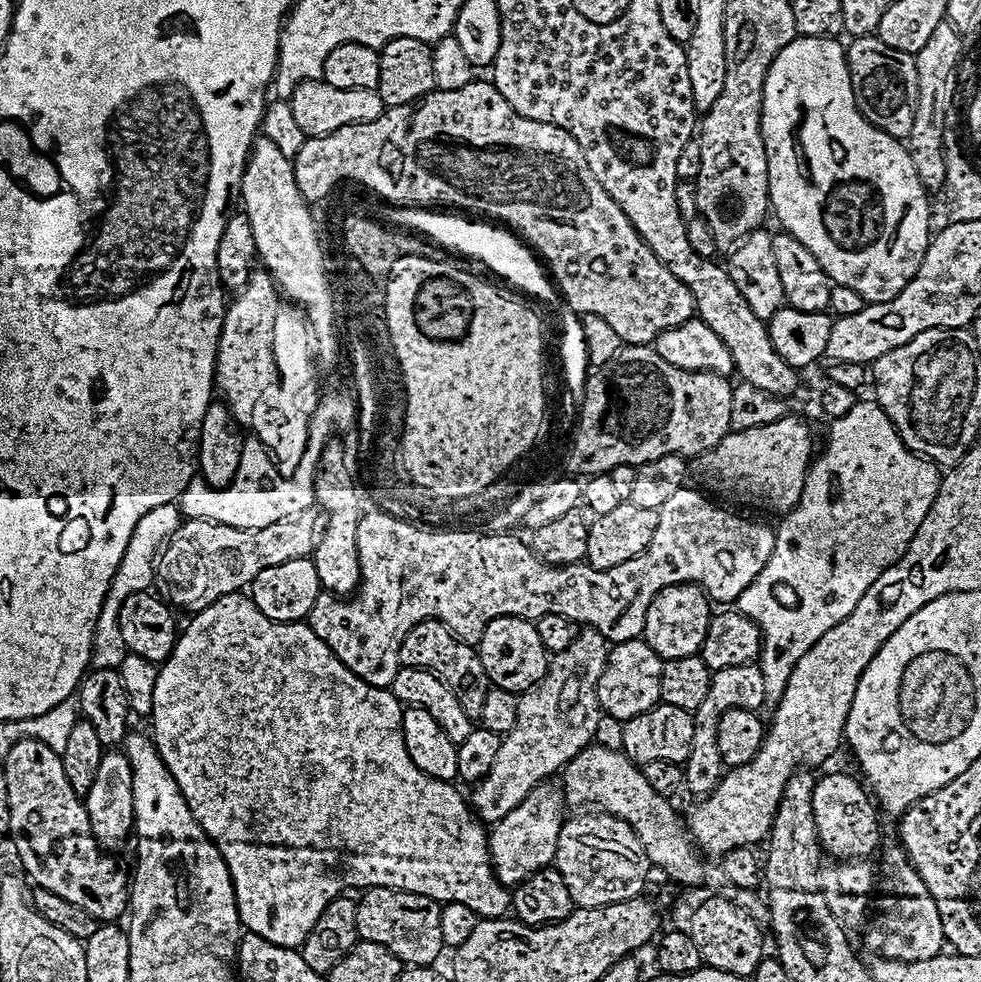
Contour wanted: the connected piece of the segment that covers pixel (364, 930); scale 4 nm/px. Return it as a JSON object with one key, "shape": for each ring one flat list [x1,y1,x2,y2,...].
{"shape":[[388,890,377,896,380,897,373,904,359,905,360,917,356,927,359,939,386,946,405,965,435,965,440,952,445,951,440,921,441,905,431,900,429,896,399,890]]}

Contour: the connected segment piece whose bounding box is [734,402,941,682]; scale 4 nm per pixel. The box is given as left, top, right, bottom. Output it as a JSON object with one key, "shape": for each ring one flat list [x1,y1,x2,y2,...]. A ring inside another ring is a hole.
{"shape":[[857,402,854,410,850,410,850,414,846,414,837,420,832,420,830,426,832,426,832,429,828,432,828,449,826,449,821,456,819,453,819,455,813,459,808,470,808,477,804,479,804,489,800,495,800,501,796,503,795,508,793,508,791,512,787,513,787,515,781,519,784,521,781,522,780,528,778,524,778,527,775,529,776,545,774,546,774,554,770,554,770,562,766,562,762,574,758,574,758,578,754,578,754,582,750,582,750,586,746,586,746,590,742,590,740,597,734,601,735,611,741,612,746,618,750,618,760,628,762,656,763,659,768,659,768,664,766,663,767,671,770,673,771,679,773,681,776,679,777,682,783,681,786,674,794,670,798,658,802,658,802,654,806,654,806,650,810,650,810,646,814,646,814,642,818,638,822,638,822,634,826,634,826,630,830,630,842,618,846,618,851,614,852,607,858,602,858,598,862,598,862,594,880,576,886,561,889,559,887,550,880,548,884,544,882,537,864,536,862,529,855,528,855,526,852,525,856,520,856,512,892,512,893,518,900,520,901,545,907,546,913,536,915,536,918,526,922,522,922,518,926,518,926,514,930,510,930,506,936,497,936,488,941,481,941,477,938,475,937,465,917,456,915,452,910,451,910,449,900,441,900,436,896,433,896,428,890,422,890,418,880,409,880,405,875,402,869,402,869,404]]}

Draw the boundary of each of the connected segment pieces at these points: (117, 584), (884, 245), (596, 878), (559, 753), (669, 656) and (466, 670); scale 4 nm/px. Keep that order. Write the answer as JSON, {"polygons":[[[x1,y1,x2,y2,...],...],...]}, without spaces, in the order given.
{"polygons":[[[175,503,154,506,147,514,138,518,138,526,134,526,134,534,130,534,130,542,126,546,126,554,122,554,122,562,118,562,118,570,108,587,102,610,96,619,96,635,94,637,94,651,91,663,96,668,119,669,124,657,129,655,126,642,122,642,122,630,118,630,118,610,122,602,130,598,130,594,147,592,153,587,156,574,156,561,168,539,178,530,182,523,179,507]],[[831,35,826,36,801,36,790,41,778,53,768,71,764,83,764,101,760,111,760,129,764,135,764,149,768,155,768,198,771,211,776,212,780,219,779,227,792,235,795,240,802,242,814,258,822,266,833,285,840,284,856,290,861,298,869,304,881,304,892,300,916,276,917,270,924,257,924,252,930,243,928,232,928,200,926,190,921,186,918,174,914,170,914,162,910,162,907,147,901,141,895,140,890,134,878,130,860,113,854,98,854,90,848,73,848,53,843,43,832,40]],[[569,815,560,826,554,866,563,874,566,890,570,890,572,903,578,908,622,902,645,891,650,865,638,834,616,816,603,819]],[[584,626,566,646,566,650,555,653,548,661,546,674,538,681,533,688,526,692,519,693,518,718,514,722,514,730,503,733,498,755,494,758,494,766,481,778,475,781,476,788,470,795,470,804,475,815,485,825,491,826,500,820,514,806,534,790,534,786,545,783,554,772,559,773,565,764,569,764,583,748,589,747,595,741,595,731,598,727,598,720,602,715,600,703,598,702,598,678,602,678,602,670,608,661,609,643,598,630]],[[675,584,664,588,650,602,650,610,646,610,646,622,644,623,643,639,651,648,657,652,661,661,677,660,687,656,697,655,705,647,708,638,708,622,712,619,714,612,710,607,708,593,699,584]],[[439,618,418,622,408,631,406,638,402,638,399,663,406,668,424,668,434,673,460,697,461,701,469,702,468,700,474,699,473,701,479,702,490,687,490,681,485,676,480,661,480,653,467,639,459,640,448,628,451,627]]]}

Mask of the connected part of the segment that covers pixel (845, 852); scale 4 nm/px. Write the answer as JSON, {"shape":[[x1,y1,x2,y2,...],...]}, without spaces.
{"shape":[[832,772,821,775,816,781,812,805,817,836,821,839,821,847,838,860,865,859,880,840,877,809,870,804,872,800,867,789,862,788,863,783,857,780,844,772]]}

